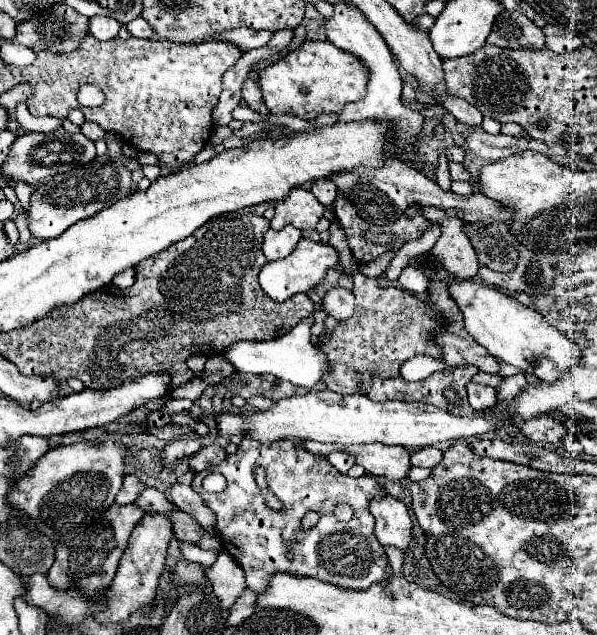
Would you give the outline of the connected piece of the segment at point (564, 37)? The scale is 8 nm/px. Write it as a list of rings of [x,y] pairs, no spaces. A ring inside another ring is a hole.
[[[547,24],[543,28],[543,34],[545,34],[545,40],[547,40],[545,46],[559,52],[559,54],[567,52],[567,50],[575,50],[575,48],[581,46],[581,40],[575,34],[569,34],[569,32],[553,26],[553,24]]]

